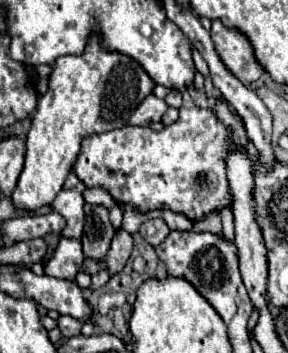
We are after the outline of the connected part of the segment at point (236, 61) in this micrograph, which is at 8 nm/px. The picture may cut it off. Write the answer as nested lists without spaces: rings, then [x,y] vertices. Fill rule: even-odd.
[[[213,21],[211,37],[221,61],[237,79],[241,79],[241,83],[249,87],[263,75],[263,69],[255,61],[253,47],[245,35],[235,29],[223,27],[221,21]]]

